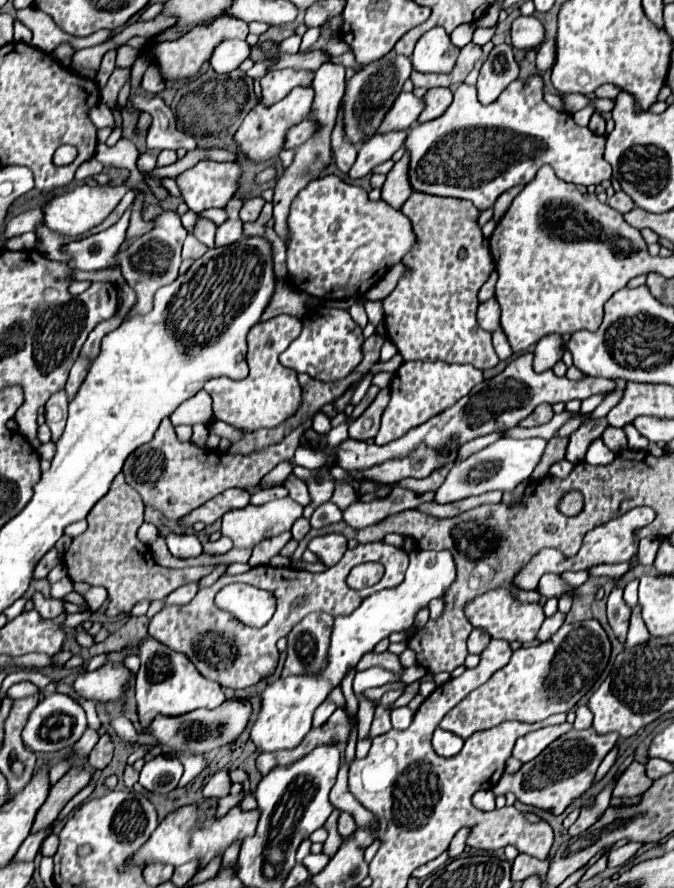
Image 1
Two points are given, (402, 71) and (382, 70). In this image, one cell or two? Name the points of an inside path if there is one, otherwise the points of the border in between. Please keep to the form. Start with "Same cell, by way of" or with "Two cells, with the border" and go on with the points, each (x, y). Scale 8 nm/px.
Same cell, by way of (392, 70)

